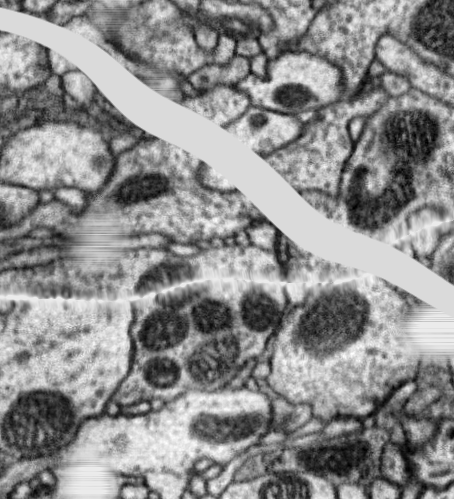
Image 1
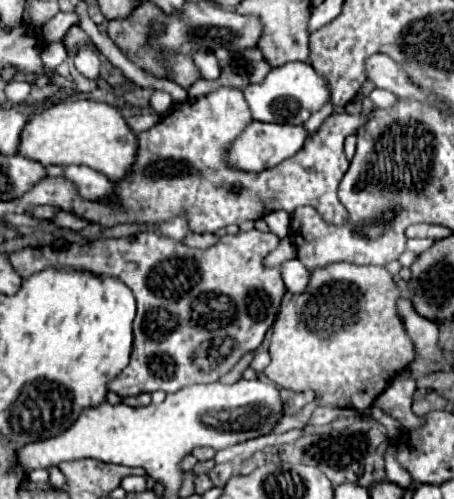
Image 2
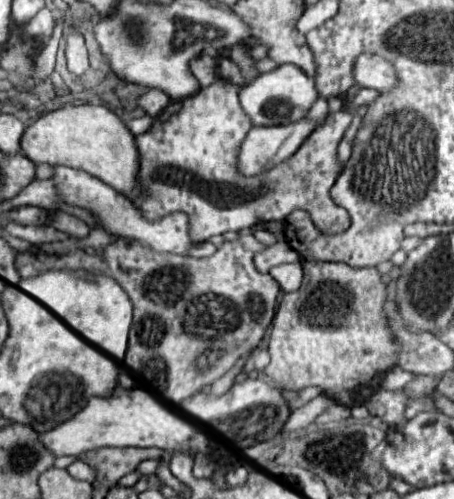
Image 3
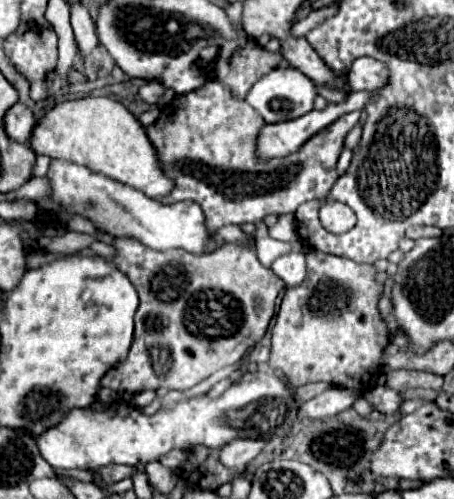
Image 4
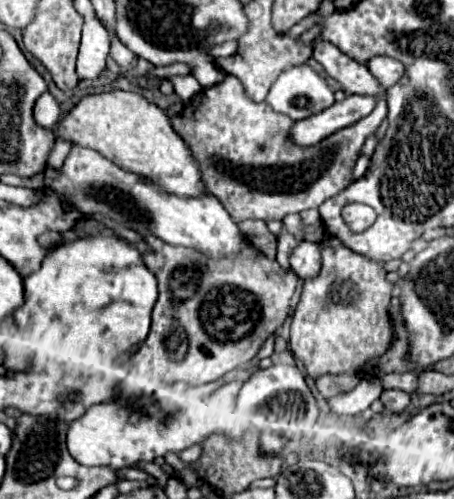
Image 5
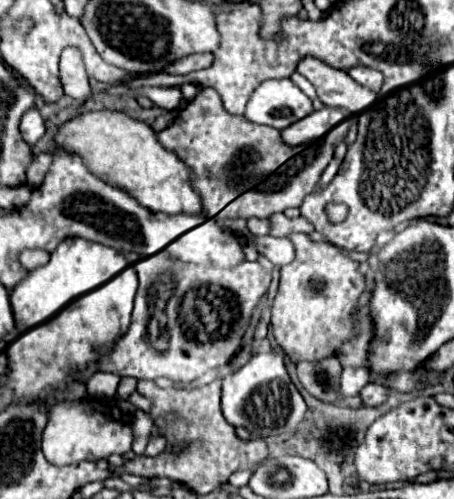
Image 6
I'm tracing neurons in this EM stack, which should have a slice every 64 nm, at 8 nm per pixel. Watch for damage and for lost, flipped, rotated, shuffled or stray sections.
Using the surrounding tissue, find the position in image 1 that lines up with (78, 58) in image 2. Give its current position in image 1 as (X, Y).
(68, 70)

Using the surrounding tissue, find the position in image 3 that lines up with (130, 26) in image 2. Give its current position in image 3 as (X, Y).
(123, 31)

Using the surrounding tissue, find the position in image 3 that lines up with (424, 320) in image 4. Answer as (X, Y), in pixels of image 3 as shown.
(419, 323)

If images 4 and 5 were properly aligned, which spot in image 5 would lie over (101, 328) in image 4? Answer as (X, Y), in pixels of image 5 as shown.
(118, 321)

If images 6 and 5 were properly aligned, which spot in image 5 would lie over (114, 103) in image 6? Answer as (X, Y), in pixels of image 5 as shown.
(133, 88)

